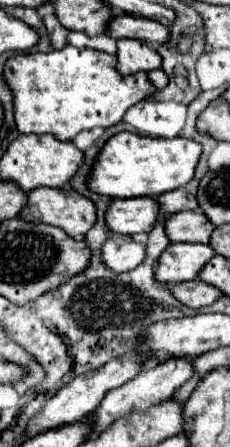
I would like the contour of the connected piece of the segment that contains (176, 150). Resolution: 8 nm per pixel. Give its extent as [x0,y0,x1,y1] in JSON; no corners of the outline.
[87,132,201,198]

